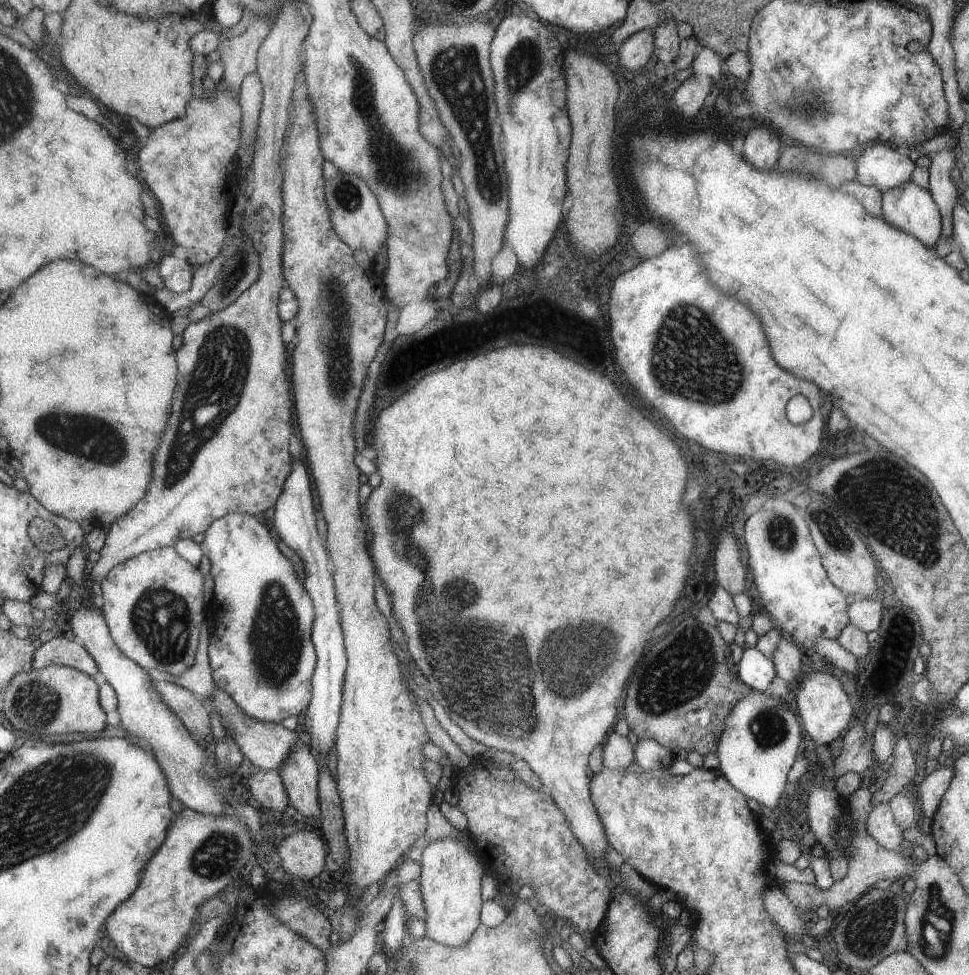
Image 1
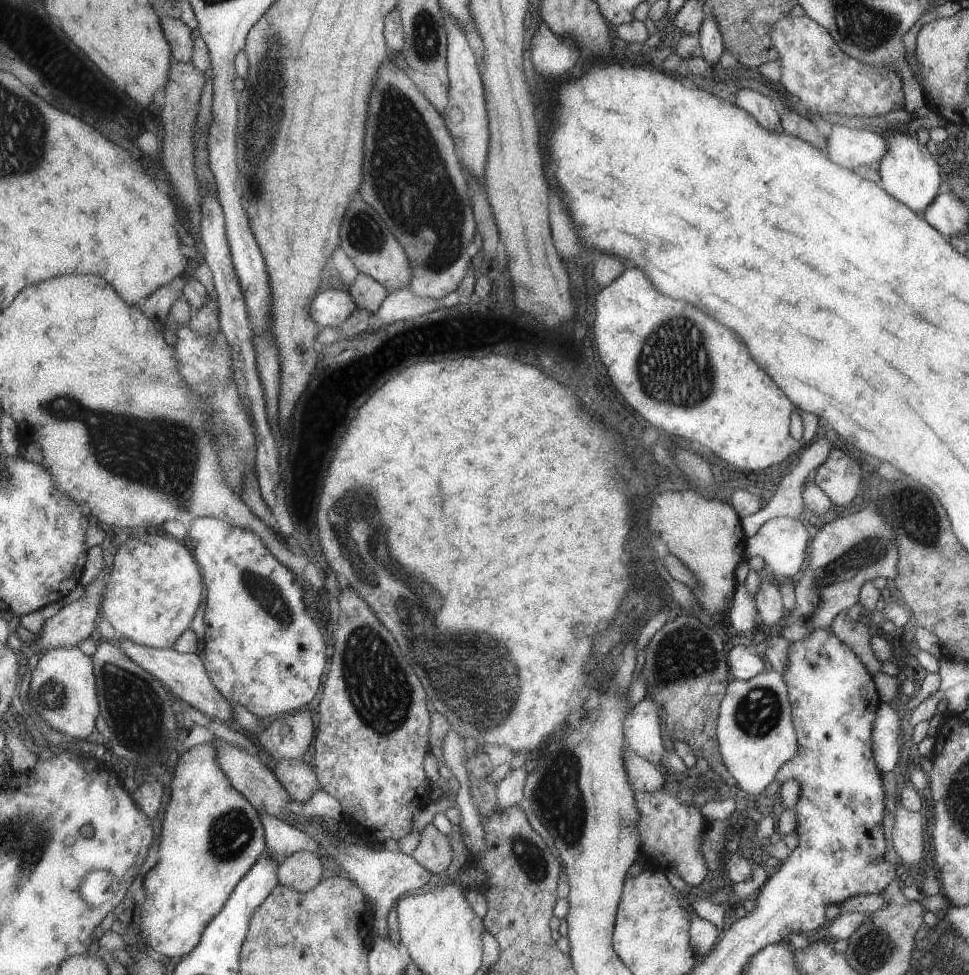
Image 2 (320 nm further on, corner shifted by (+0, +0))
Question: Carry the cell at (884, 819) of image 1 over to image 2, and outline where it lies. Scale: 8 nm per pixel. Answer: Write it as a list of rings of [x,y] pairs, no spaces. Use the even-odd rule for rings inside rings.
[[[897,802],[891,828],[891,847],[897,857],[913,866],[923,857],[923,822],[919,812],[909,812]]]

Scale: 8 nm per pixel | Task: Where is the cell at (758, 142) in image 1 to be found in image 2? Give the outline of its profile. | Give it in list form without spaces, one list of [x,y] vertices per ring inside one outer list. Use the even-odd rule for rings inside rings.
[[[749,89],[737,90],[734,95],[734,104],[748,113],[761,128],[768,129],[769,132],[780,129],[780,116],[775,112],[775,106],[769,97]]]

